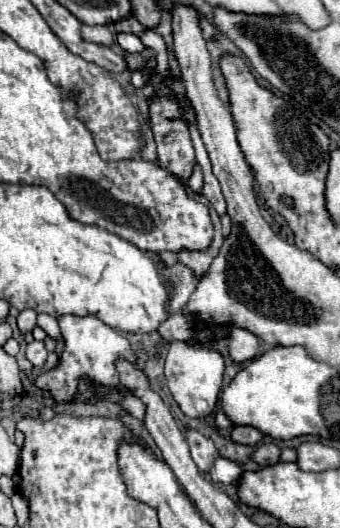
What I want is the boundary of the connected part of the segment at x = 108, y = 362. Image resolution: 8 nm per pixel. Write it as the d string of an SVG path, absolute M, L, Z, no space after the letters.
M64 315L60 317L60 331L64 337L64 351L58 363L36 379L36 387L46 391L54 403L70 403L78 397L80 379L88 377L94 387L120 387L120 377L116 369L118 359L126 359L136 363L136 353L132 351L130 341L116 329L108 327L96 317L76 317Z

